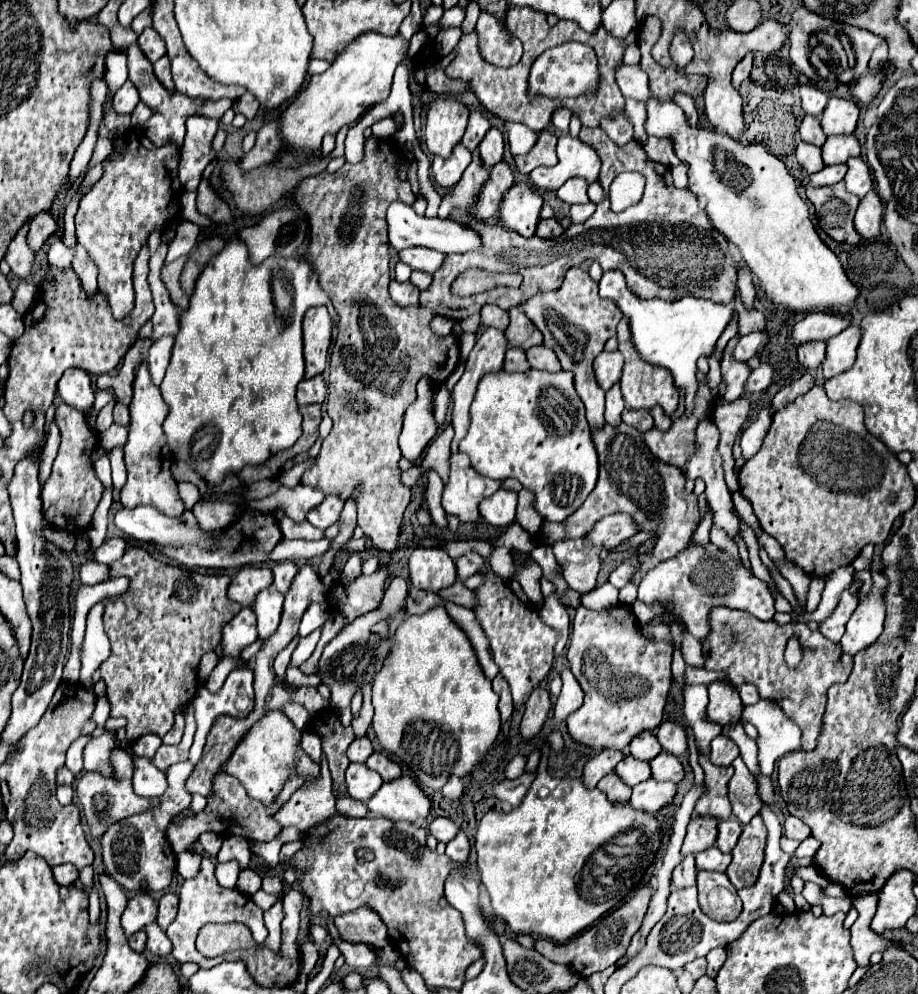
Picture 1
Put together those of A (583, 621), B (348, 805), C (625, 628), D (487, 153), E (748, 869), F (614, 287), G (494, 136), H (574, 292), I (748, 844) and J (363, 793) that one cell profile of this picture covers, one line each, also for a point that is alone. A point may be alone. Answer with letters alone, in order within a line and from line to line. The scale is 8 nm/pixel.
A C
B
D G
E I
F
H
J

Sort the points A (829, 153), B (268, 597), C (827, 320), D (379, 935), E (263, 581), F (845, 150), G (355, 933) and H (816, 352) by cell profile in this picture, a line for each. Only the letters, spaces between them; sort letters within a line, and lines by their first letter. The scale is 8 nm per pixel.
A F
B
C
D G
E
H

